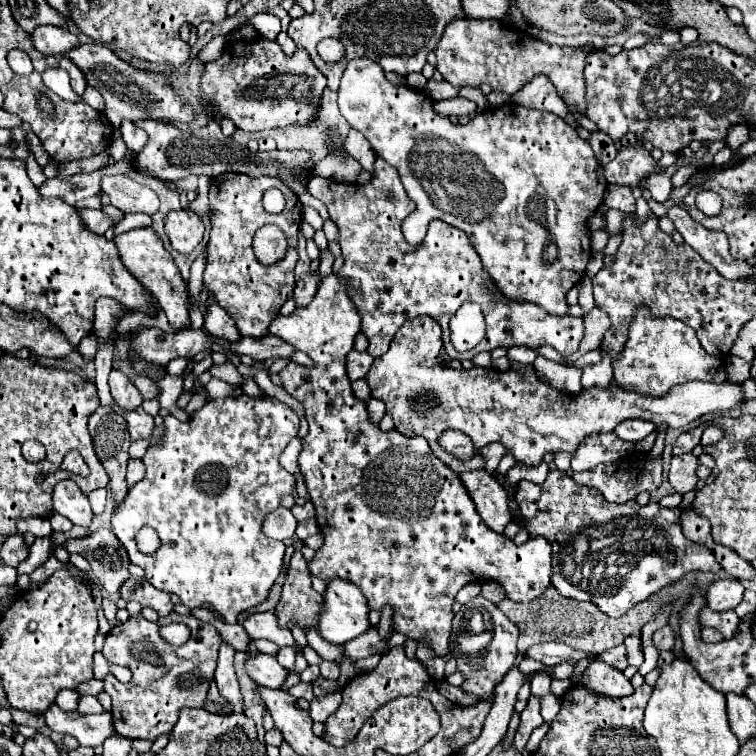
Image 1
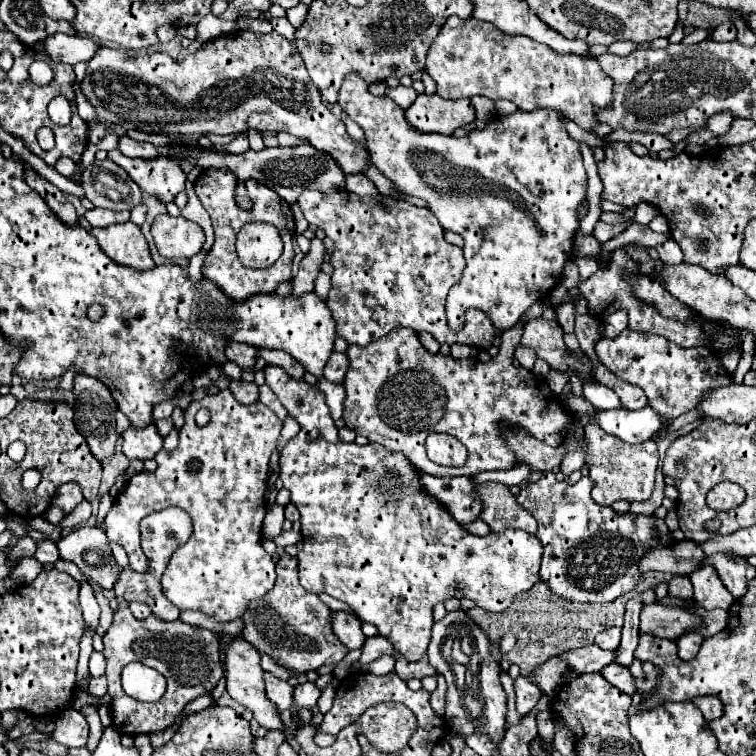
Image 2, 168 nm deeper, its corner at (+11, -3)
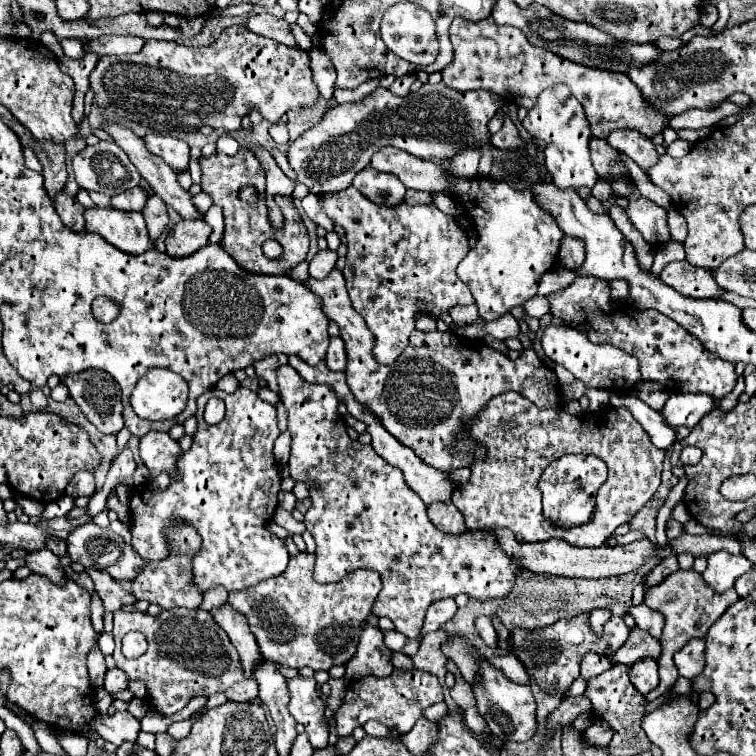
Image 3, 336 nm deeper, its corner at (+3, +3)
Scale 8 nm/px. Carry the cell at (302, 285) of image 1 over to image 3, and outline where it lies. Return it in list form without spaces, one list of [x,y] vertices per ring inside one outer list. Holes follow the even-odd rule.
[[[330,249],[318,251],[314,255],[314,259],[310,261],[310,277],[312,279],[324,279],[334,269],[336,259],[338,259],[336,251],[330,251]]]

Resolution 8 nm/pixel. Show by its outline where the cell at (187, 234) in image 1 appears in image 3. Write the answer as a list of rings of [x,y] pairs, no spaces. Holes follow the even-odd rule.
[[[182,219],[166,233],[166,253],[170,257],[186,257],[208,243],[212,227],[204,219]]]

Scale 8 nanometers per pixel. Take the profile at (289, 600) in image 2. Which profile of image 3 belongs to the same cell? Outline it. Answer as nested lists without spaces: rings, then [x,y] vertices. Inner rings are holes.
[[[302,551],[290,557],[282,575],[266,579],[248,591],[232,591],[228,603],[246,615],[264,659],[294,669],[312,667],[314,671],[328,671],[330,667],[344,665],[352,659],[360,625],[368,619],[382,583],[378,573],[358,569],[338,583],[320,585],[312,579],[312,571],[314,555]]]

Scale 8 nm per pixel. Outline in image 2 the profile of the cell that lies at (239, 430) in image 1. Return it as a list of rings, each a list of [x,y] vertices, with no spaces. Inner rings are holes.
[[[230,389],[220,391],[218,395],[206,395],[204,399],[194,401],[186,409],[186,423],[180,429],[180,445],[174,451],[162,449],[154,459],[158,469],[154,473],[138,473],[134,475],[124,491],[114,499],[114,507],[104,519],[104,531],[112,543],[118,543],[126,549],[130,559],[130,569],[138,573],[146,573],[146,557],[140,549],[140,521],[166,507],[180,507],[192,517],[194,533],[186,545],[182,545],[170,559],[170,565],[162,577],[164,595],[178,605],[180,611],[198,609],[220,621],[238,619],[244,613],[246,605],[256,597],[262,597],[274,587],[276,571],[274,559],[264,551],[260,543],[260,529],[266,515],[266,487],[268,487],[268,461],[276,447],[282,423],[276,413],[266,405],[252,403],[242,405],[234,399]],[[200,407],[210,411],[210,423],[206,427],[198,427],[194,415]]]

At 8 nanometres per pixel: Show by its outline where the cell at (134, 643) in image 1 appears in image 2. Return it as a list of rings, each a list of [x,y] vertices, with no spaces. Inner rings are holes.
[[[118,609],[114,613],[114,621],[104,635],[104,657],[106,657],[106,677],[108,677],[108,695],[112,695],[112,715],[114,727],[124,735],[138,735],[138,733],[154,733],[164,731],[170,727],[186,703],[192,699],[210,693],[224,675],[220,663],[220,643],[218,635],[188,625],[180,619],[176,621],[162,621],[150,615],[144,621],[138,621],[130,609]],[[130,661],[140,661],[158,673],[162,673],[168,681],[166,693],[154,701],[144,703],[134,697],[126,697],[120,685],[120,673]]]

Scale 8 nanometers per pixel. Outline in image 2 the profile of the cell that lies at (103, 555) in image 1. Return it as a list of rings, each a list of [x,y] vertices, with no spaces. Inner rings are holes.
[[[78,527],[56,543],[60,549],[60,557],[64,561],[72,561],[80,567],[80,571],[94,581],[102,589],[112,589],[118,581],[122,567],[116,563],[106,533],[100,527]]]

